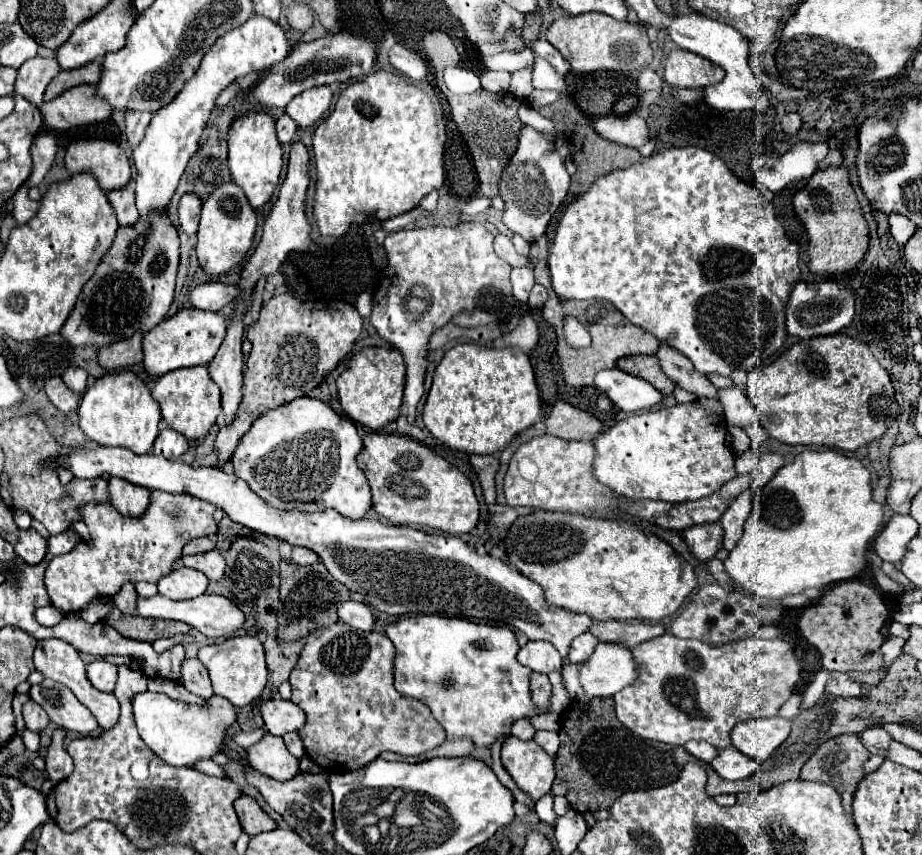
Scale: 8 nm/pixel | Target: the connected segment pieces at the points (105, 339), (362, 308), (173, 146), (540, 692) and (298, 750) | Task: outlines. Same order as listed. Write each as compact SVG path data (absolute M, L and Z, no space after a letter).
M168 212L160 218L138 218L132 226L120 226L116 240L94 276L86 282L76 308L62 326L62 336L74 346L106 346L134 332L148 332L160 324L172 304L180 238Z
M361 292L357 298L355 307L362 318L368 318L372 311L372 294L369 292Z
M250 16L246 24L226 32L222 38L214 42L214 46L204 54L198 70L192 74L188 84L176 94L176 98L154 112L152 122L146 128L144 140L134 148L132 158L136 166L136 206L140 216L148 216L156 210L162 210L170 204L178 180L188 164L188 160L196 154L200 136L206 128L206 122L216 108L216 98L220 92L232 84L236 78L246 76L250 72L266 70L272 64L280 62L294 44L302 42L302 34L282 28L276 22L270 22L262 16Z
M532 672L532 676L530 676L530 692L532 692L534 704L542 712L546 712L548 710L548 700L552 696L552 686L548 682L548 676L540 674L540 672Z
M286 734L284 736L284 742L286 742L286 748L288 748L288 752L292 756L296 756L296 758L302 758L304 756L304 746L302 746L298 734Z

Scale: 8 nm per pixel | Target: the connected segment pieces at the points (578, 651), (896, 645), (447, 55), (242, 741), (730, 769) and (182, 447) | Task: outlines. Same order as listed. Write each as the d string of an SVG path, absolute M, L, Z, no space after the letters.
M592 632L580 634L580 636L572 642L568 660L570 660L570 662L584 662L584 660L588 660L590 654L594 652L596 644L598 644L598 638L592 638Z
M888 636L880 650L882 650L884 658L898 658L898 656L902 654L904 644L906 644L906 640L904 640L904 638L900 638L900 636Z
M430 30L424 36L424 52L436 72L436 80L442 92L446 92L446 84L442 80L442 72L446 66L456 66L460 62L460 54L450 36L442 30Z
M252 730L252 732L236 732L234 736L232 736L232 740L238 744L238 746L242 746L244 750L248 750L252 744L256 744L262 736L264 736L264 732L266 730Z
M728 746L722 752L718 752L718 756L710 764L712 764L714 772L718 772L724 780L748 778L758 766L758 762L754 758L740 754L740 750L736 750L734 746Z
M162 428L156 442L154 442L154 454L160 454L164 458L178 458L188 450L188 440L174 432L172 428Z

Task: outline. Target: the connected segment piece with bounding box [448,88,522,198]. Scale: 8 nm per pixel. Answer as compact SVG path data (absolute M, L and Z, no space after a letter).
M480 88L474 94L460 96L460 100L448 100L450 104L450 114L462 132L464 140L468 142L478 182L480 182L480 192L486 198L494 198L499 192L500 172L512 158L518 142L518 132L522 122L518 120L516 106L520 104L518 98L514 98L510 92L488 92Z

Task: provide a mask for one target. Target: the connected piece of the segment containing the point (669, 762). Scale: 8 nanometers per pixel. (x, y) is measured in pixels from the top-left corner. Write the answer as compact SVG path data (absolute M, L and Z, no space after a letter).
M594 698L590 702L576 702L572 700L570 708L560 714L560 748L556 754L556 780L552 792L556 796L564 796L576 812L596 812L602 808L610 808L612 800L624 792L632 790L650 790L660 788L666 784L676 782L680 776L680 764L674 756L670 744L650 742L638 738L628 728L624 728L614 714L614 700L612 698Z

